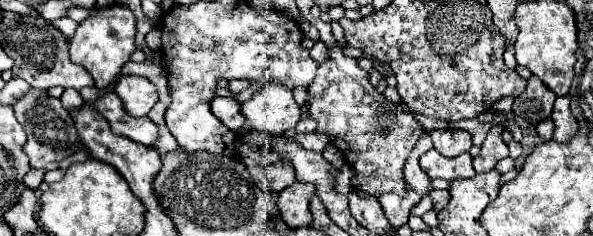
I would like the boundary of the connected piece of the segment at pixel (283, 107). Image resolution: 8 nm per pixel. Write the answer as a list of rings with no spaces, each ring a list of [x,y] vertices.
[[[268,82],[248,102],[244,102],[242,112],[248,126],[276,136],[282,136],[286,130],[294,128],[302,114],[292,90],[276,82]]]

